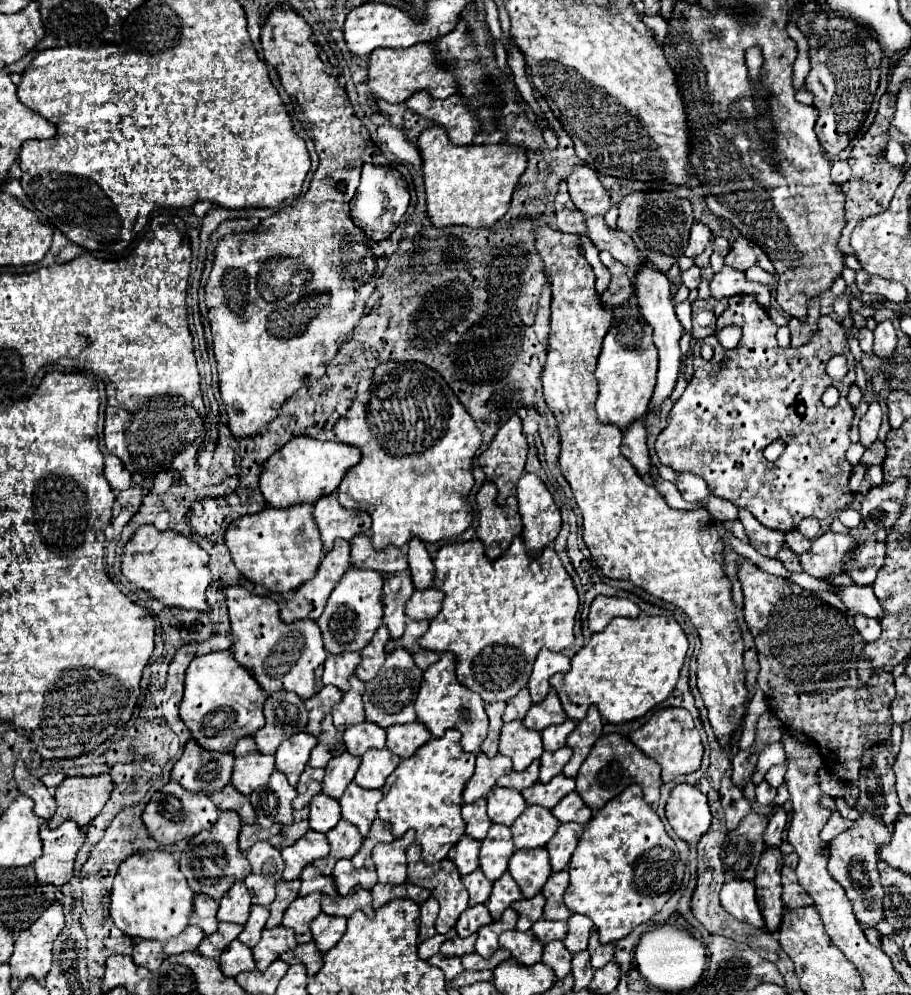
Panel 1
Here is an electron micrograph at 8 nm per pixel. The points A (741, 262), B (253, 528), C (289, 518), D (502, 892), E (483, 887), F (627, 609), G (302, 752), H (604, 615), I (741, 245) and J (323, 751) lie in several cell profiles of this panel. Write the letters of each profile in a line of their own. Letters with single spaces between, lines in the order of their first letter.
A I
B C
D
E
F H
G
J

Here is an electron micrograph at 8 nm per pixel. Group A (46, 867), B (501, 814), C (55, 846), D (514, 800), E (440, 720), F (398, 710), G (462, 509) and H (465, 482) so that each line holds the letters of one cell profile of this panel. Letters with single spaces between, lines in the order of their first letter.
A C
B D
E
F
G H

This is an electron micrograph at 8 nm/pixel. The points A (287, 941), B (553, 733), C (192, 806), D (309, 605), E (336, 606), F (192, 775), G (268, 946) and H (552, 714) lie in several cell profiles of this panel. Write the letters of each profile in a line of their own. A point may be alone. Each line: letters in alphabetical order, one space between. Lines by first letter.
A G
B
C
D
E
F
H

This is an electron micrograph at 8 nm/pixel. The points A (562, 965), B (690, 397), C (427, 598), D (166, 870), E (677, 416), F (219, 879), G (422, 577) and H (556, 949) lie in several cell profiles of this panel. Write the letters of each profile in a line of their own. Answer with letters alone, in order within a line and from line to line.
A H
B E
C
D
F
G

